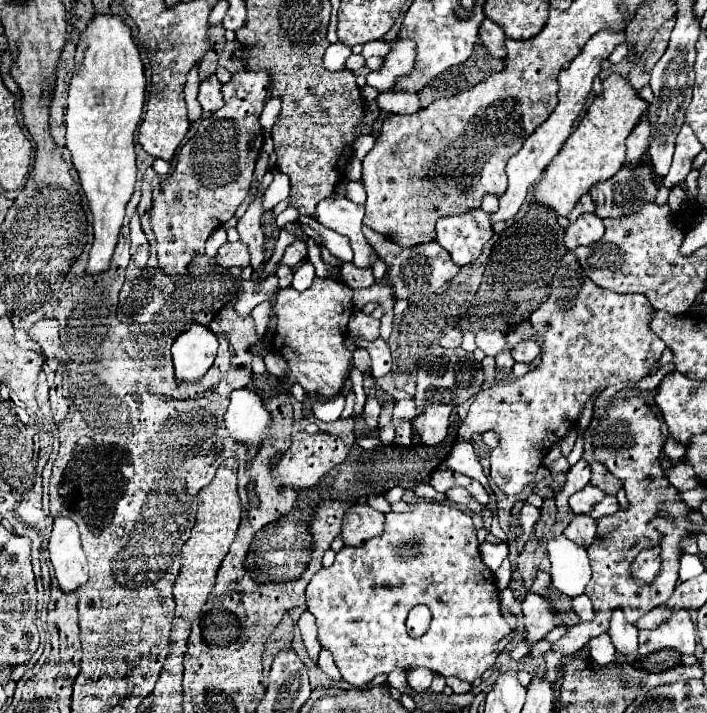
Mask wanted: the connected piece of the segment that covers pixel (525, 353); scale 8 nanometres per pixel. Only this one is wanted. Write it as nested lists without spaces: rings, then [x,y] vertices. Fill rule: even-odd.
[[[520,342],[512,350],[512,356],[516,362],[532,362],[534,358],[540,356],[540,346],[536,342]]]

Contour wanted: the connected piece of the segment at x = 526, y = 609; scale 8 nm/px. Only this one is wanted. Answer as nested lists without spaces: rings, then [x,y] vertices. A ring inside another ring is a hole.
[[[530,592],[522,602],[522,622],[526,628],[524,640],[528,644],[536,644],[546,638],[546,634],[554,628],[552,612],[548,610],[548,600]]]

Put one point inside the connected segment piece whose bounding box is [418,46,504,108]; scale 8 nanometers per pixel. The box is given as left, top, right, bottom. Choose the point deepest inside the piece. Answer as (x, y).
(480, 65)

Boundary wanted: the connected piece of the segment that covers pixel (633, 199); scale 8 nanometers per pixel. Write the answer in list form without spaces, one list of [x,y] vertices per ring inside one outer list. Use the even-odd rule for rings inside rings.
[[[642,164],[640,168],[636,168],[636,172],[628,172],[628,168],[622,168],[610,180],[594,184],[590,196],[596,204],[596,216],[614,218],[634,212],[644,202],[654,202],[656,192],[658,188],[652,170],[648,164]]]

